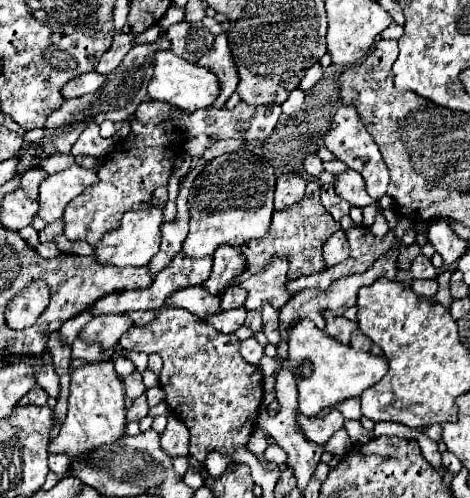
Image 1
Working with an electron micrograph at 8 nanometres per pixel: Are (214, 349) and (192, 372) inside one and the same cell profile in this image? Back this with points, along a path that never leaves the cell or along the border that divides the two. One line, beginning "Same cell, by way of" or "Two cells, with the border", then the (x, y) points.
Same cell, by way of (208, 368)

